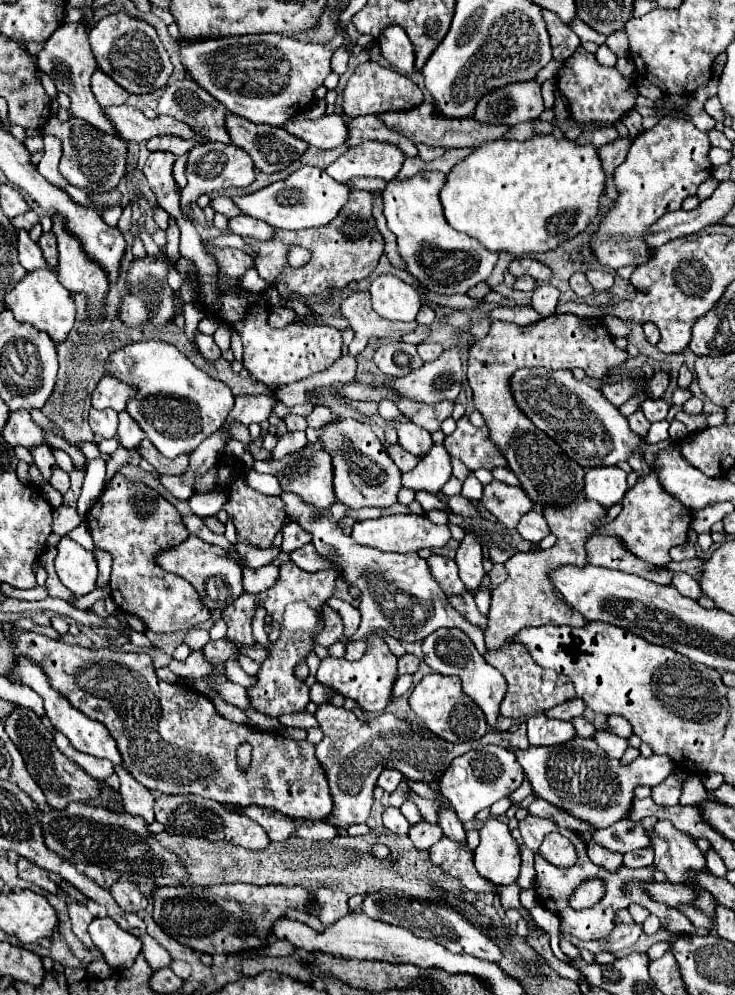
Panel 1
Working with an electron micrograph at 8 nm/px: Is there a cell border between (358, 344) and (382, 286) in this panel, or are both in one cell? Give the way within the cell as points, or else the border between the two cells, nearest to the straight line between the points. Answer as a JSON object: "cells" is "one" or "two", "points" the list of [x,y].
{"cells":"two","points":[[368,292],[370,293],[370,300],[373,309],[381,317],[384,317],[385,319],[404,322],[411,322],[416,320]]}

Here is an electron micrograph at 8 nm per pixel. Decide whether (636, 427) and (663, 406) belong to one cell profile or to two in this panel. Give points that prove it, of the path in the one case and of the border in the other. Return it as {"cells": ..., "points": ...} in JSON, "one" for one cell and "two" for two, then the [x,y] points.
{"cells":"two","points":[[640,408],[643,410],[645,417],[652,424]]}

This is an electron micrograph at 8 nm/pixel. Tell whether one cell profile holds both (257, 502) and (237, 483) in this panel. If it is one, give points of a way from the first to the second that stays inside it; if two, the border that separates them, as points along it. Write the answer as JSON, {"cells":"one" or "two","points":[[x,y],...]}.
{"cells":"one","points":[[249,495]]}

